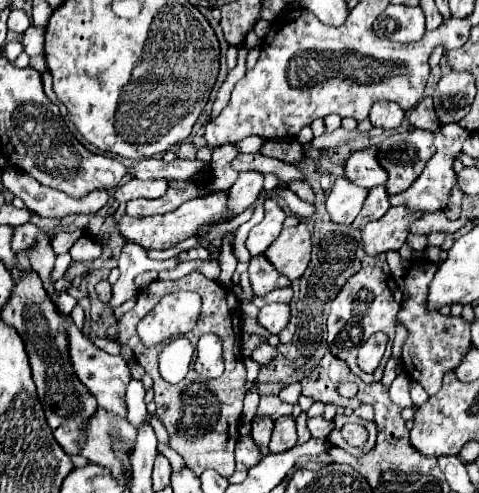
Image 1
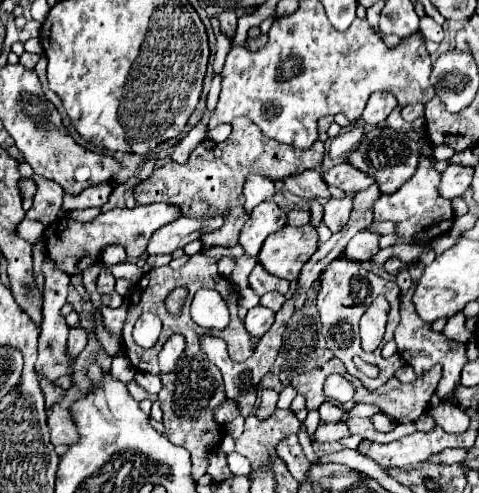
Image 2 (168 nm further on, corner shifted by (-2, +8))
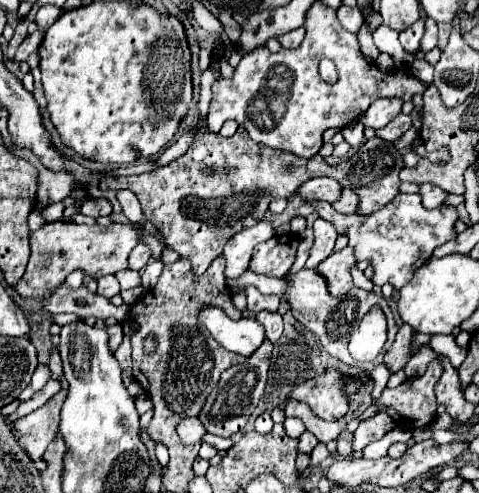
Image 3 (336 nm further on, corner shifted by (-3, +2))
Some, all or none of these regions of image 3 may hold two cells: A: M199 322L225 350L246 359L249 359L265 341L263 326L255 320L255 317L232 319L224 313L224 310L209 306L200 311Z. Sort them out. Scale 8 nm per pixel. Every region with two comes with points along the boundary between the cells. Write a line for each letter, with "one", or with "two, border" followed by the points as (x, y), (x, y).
A: one

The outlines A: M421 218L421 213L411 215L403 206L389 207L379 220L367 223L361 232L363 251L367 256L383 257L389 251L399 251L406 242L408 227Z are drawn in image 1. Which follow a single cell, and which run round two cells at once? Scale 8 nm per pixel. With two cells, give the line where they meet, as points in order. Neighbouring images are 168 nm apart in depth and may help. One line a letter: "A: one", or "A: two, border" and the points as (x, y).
A: one

